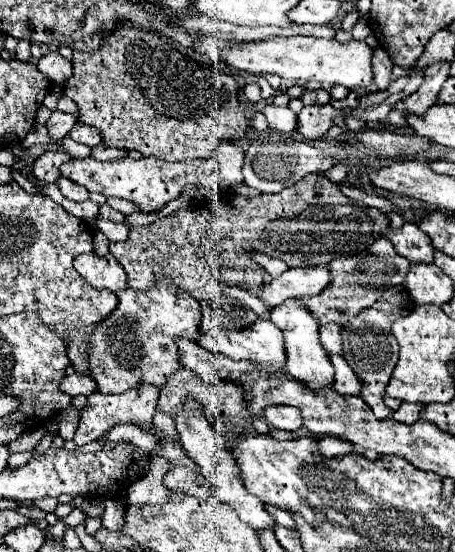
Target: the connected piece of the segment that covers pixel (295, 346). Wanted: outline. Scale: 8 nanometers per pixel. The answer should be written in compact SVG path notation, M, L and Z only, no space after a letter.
M292 298L286 300L284 304L276 306L270 314L270 320L284 330L284 340L286 340L286 356L288 356L288 374L296 380L300 380L308 390L320 392L324 388L332 388L334 384L334 368L328 358L328 352L320 344L318 338L318 322L310 316L310 312L300 304L300 300Z

